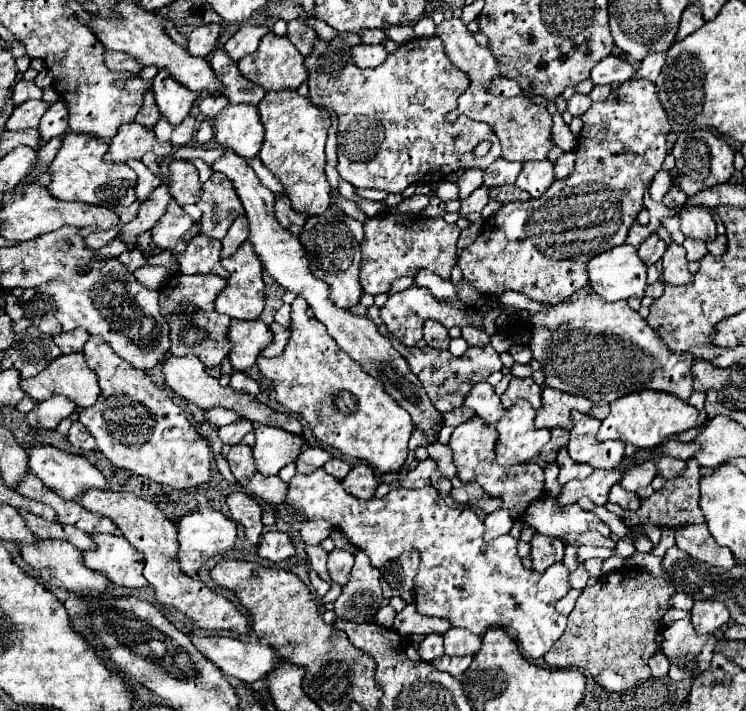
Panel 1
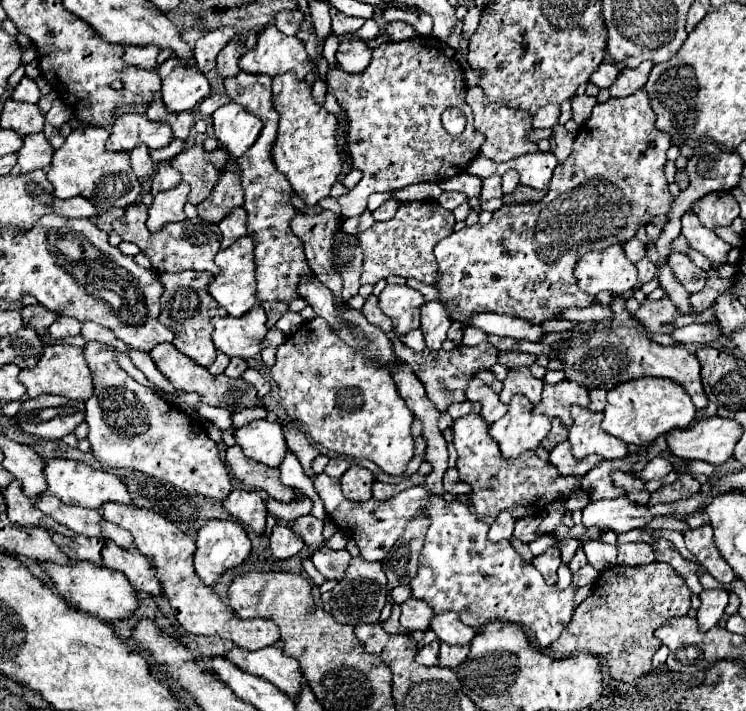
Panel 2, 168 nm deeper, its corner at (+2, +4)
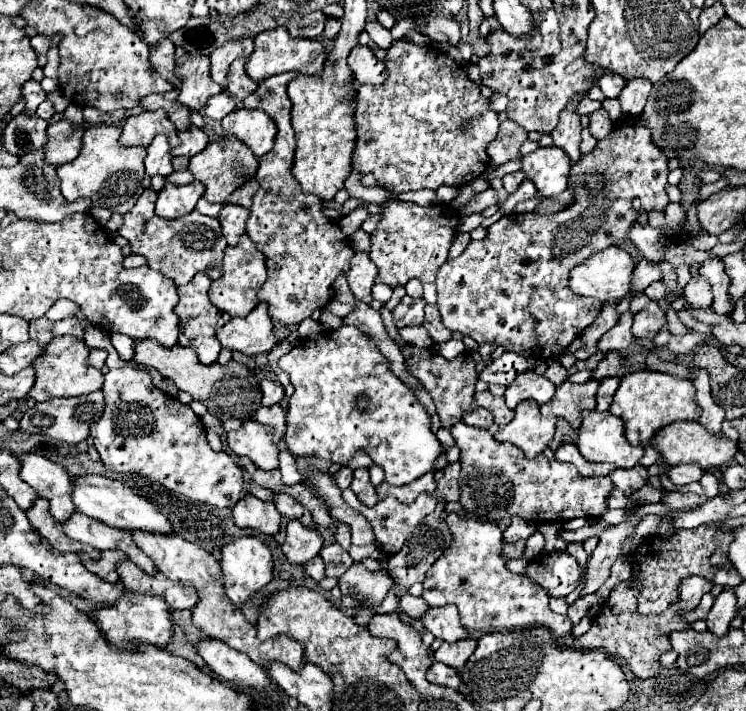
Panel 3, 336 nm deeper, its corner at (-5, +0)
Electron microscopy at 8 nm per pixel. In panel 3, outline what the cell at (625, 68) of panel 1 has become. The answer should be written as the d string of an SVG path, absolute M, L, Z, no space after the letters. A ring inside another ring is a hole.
M605 73L605 75L597 81L597 85L601 87L601 91L603 91L605 97L615 99L615 97L621 93L621 89L625 87L625 79L619 77L619 75L615 75L615 73Z

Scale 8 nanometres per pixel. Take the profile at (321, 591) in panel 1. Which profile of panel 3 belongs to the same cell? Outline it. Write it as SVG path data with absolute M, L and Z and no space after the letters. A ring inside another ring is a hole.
M313 557L311 561L307 561L305 565L301 565L303 569L305 569L305 573L311 577L311 579L315 579L317 583L325 577L325 565L323 565L323 559L321 557Z

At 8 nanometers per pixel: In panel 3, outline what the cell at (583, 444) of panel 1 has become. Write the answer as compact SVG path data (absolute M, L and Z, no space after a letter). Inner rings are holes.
M585 411L579 429L577 447L587 461L611 463L629 469L639 463L645 449L631 445L625 437L625 423L621 417L599 411Z

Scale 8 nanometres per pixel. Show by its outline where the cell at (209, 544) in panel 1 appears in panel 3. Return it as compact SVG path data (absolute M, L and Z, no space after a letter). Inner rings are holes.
M239 537L233 543L225 545L221 551L221 569L225 579L225 593L237 605L245 605L259 589L263 589L273 579L273 557L267 545L257 537Z

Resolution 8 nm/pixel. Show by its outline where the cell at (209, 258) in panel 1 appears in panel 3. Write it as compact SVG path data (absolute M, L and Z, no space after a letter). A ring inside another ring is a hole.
M153 187L145 189L135 207L123 215L119 235L129 241L135 255L143 255L147 259L147 265L151 269L167 275L177 285L187 285L199 271L209 273L209 277L213 279L213 273L221 267L223 249L227 247L219 221L197 211L191 211L179 219L163 219L155 215L155 201L157 191Z

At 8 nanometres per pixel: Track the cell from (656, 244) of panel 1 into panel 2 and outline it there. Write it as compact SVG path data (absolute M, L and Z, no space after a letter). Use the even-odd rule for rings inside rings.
M644 255L644 257L636 263L638 273L640 273L640 283L646 283L646 281L650 281L650 279L656 277L656 267L654 267L654 263L648 261L648 259L650 259L650 257Z

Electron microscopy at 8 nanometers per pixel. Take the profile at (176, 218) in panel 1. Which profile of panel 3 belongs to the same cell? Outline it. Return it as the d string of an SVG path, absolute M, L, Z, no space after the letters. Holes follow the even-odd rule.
M165 181L165 187L159 193L155 203L155 213L163 219L177 219L195 209L195 203L203 197L205 185L201 181L193 181L189 185L175 185Z

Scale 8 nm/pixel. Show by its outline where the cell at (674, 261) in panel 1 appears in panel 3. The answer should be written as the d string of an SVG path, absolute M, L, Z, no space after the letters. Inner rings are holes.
M703 277L691 279L685 287L685 299L693 309L711 309L711 285Z

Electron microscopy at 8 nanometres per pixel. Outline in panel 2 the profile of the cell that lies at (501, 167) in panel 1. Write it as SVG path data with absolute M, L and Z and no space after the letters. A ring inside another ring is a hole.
M508 169L504 175L502 175L502 191L504 193L512 193L518 185L518 175L514 169Z

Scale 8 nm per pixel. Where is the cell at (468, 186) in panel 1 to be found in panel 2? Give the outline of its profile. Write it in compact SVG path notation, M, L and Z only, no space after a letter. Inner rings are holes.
M458 173L458 175L442 181L440 187L444 191L460 191L460 193L466 193L468 197L478 197L480 195L480 183L482 183L482 179L476 175Z

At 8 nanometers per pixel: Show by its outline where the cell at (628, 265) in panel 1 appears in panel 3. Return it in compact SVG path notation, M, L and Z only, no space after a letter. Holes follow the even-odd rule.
M613 245L575 265L569 275L569 287L577 295L595 297L601 303L613 297L621 299L629 293L633 267L629 253Z

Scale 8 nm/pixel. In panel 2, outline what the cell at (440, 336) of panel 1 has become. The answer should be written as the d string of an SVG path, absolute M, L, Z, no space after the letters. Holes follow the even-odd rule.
M430 301L422 307L422 333L426 339L428 349L440 349L442 341L446 339L446 331L450 329L452 321L448 311L438 301Z

